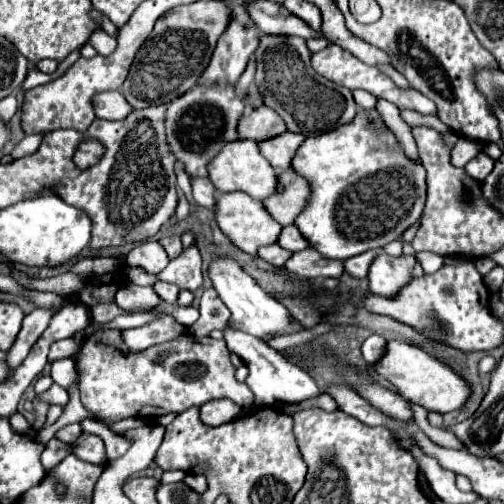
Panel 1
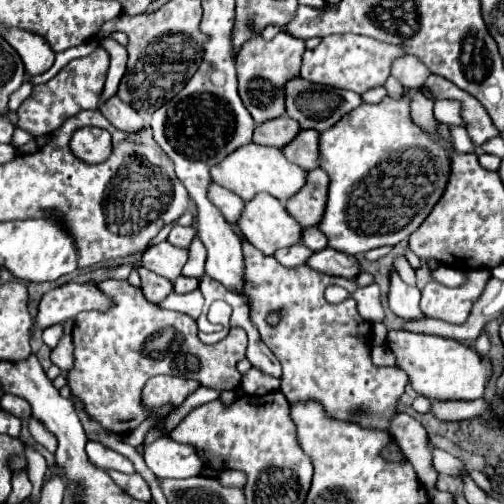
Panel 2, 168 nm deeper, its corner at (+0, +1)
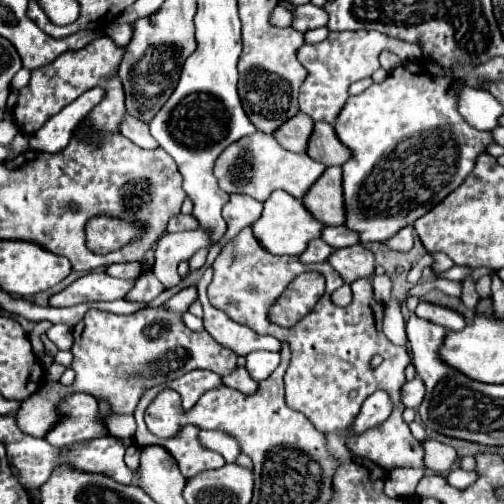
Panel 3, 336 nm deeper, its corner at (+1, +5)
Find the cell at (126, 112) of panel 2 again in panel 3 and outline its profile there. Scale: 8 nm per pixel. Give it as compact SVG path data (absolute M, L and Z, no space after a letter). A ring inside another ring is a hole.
M130 116L124 118L124 122L122 122L122 126L120 126L120 132L122 132L128 140L132 140L136 146L140 146L140 148L148 148L148 150L158 148L158 142L150 136L148 124L144 124L144 122L134 122L134 118L130 118Z

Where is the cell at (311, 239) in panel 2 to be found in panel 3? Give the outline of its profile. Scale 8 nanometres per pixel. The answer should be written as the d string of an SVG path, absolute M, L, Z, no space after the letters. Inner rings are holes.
M336 226L336 228L326 228L326 234L322 234L322 238L326 242L330 242L330 246L334 248L346 248L346 246L354 246L360 242L358 232L348 230L346 226Z

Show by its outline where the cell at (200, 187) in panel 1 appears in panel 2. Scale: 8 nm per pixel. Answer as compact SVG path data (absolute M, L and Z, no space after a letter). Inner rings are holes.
M211 182L209 184L209 192L207 192L209 200L219 208L219 212L225 216L225 220L229 220L231 224L237 222L241 210L243 210L243 200L235 194L231 194L229 190L225 190L223 186Z

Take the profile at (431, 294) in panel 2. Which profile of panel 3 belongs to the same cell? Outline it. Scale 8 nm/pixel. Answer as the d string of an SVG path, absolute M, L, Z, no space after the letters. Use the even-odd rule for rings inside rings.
M420 302L418 308L416 308L416 316L422 318L422 320L428 320L432 324L438 324L438 326L444 326L446 330L452 330L452 332L458 332L466 326L464 318L450 310L450 308L444 308L444 306L436 306L436 304L428 304L428 302Z

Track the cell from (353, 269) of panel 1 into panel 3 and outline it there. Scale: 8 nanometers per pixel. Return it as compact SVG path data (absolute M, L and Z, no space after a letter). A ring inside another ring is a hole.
M406 226L402 232L394 234L394 238L390 238L386 244L398 252L410 252L414 246L414 228Z

